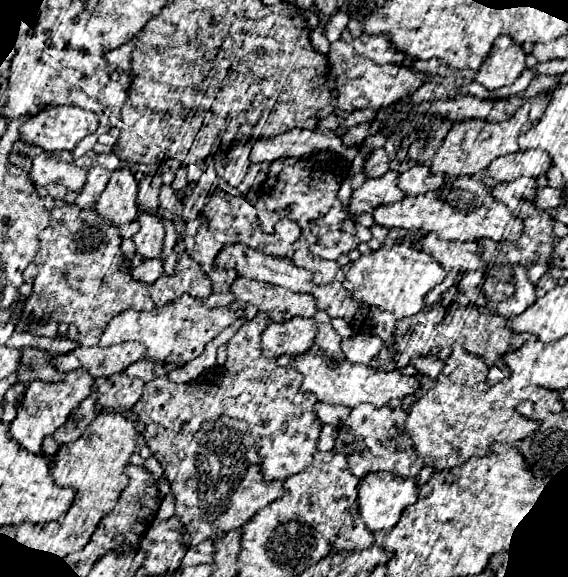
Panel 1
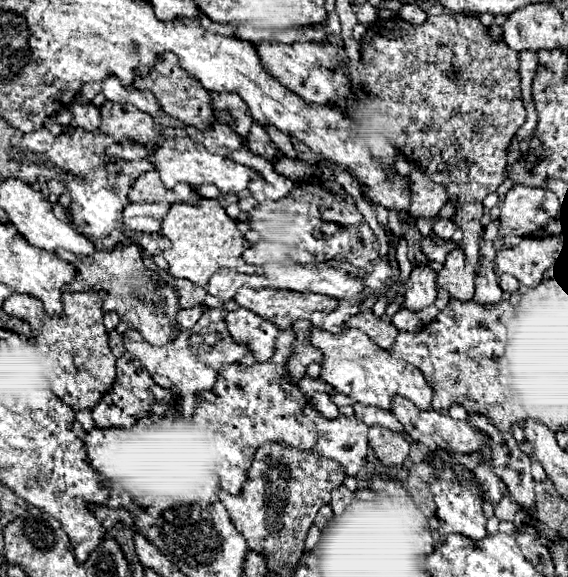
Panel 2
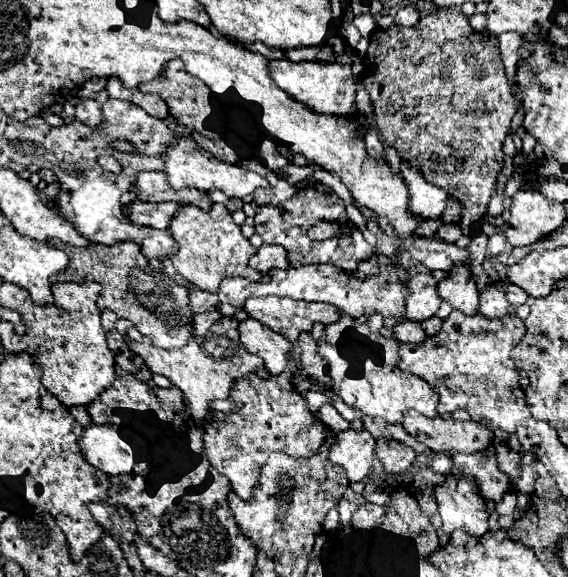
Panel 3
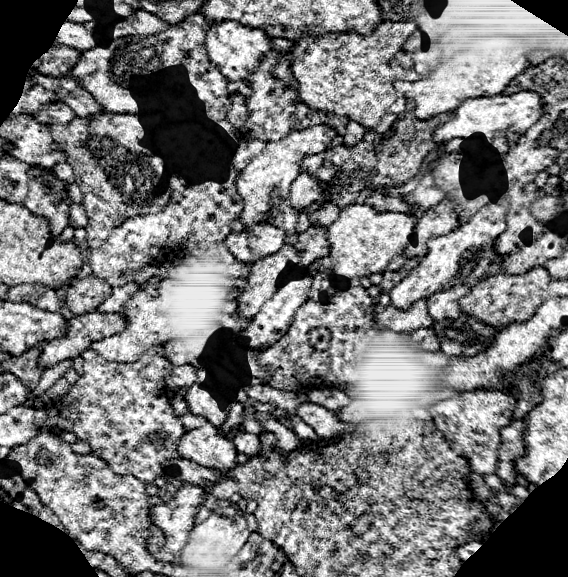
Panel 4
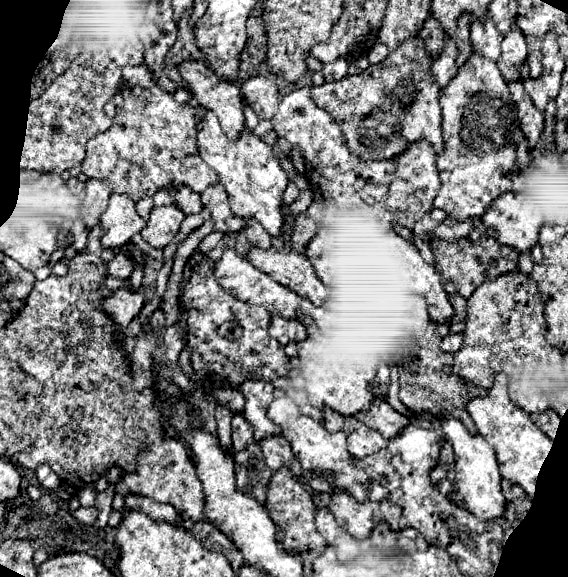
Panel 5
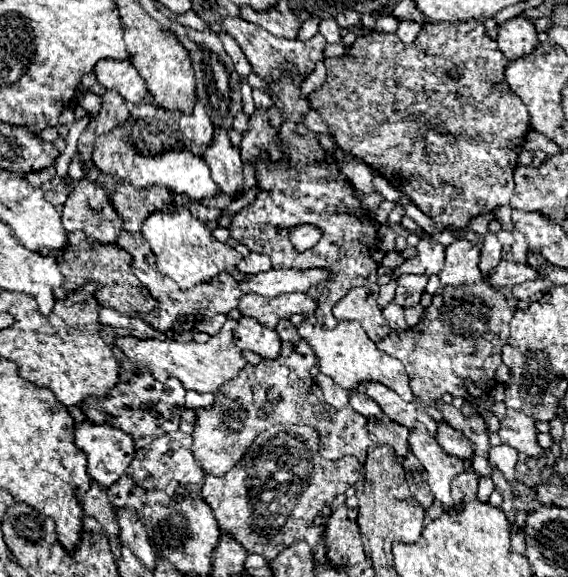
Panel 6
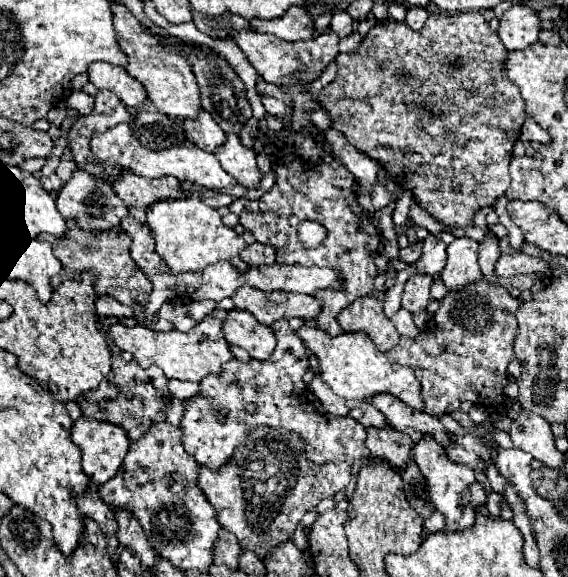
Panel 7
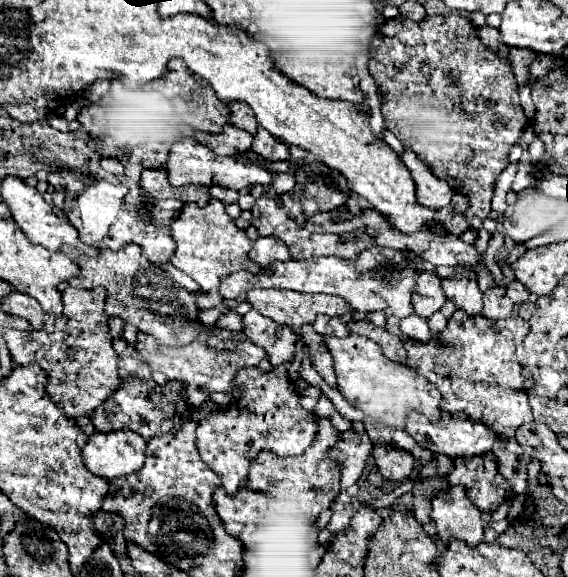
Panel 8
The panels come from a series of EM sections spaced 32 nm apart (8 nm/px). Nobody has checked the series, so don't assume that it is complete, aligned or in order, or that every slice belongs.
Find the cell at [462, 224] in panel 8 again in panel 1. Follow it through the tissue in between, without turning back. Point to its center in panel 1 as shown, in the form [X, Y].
[150, 184]

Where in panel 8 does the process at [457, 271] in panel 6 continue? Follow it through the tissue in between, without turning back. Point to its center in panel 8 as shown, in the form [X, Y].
[462, 289]

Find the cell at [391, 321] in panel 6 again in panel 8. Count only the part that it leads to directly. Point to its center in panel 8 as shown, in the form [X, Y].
[417, 329]

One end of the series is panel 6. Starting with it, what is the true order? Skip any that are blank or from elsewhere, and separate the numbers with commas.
6, 7, 1, 4, 5, 2, 3, 8

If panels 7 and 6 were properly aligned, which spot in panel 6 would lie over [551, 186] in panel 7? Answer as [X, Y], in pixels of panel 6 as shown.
[557, 194]

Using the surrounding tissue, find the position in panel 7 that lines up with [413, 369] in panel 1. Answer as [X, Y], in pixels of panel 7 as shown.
[123, 318]

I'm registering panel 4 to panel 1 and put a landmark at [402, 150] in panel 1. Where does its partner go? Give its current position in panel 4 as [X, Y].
[454, 337]

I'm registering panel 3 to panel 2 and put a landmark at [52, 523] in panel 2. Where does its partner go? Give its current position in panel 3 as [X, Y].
[46, 518]

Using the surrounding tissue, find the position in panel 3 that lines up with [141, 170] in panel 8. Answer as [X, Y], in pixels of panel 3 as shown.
[141, 170]

